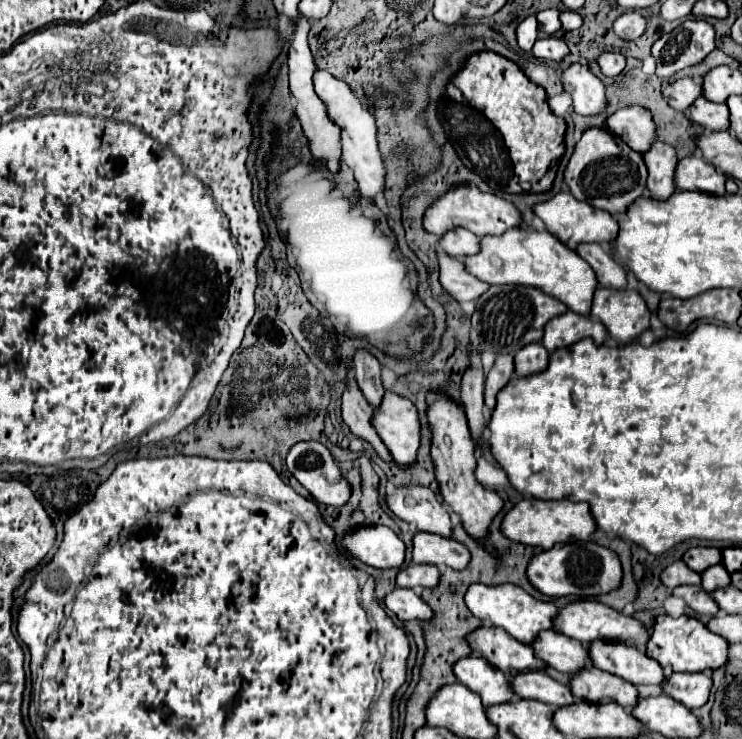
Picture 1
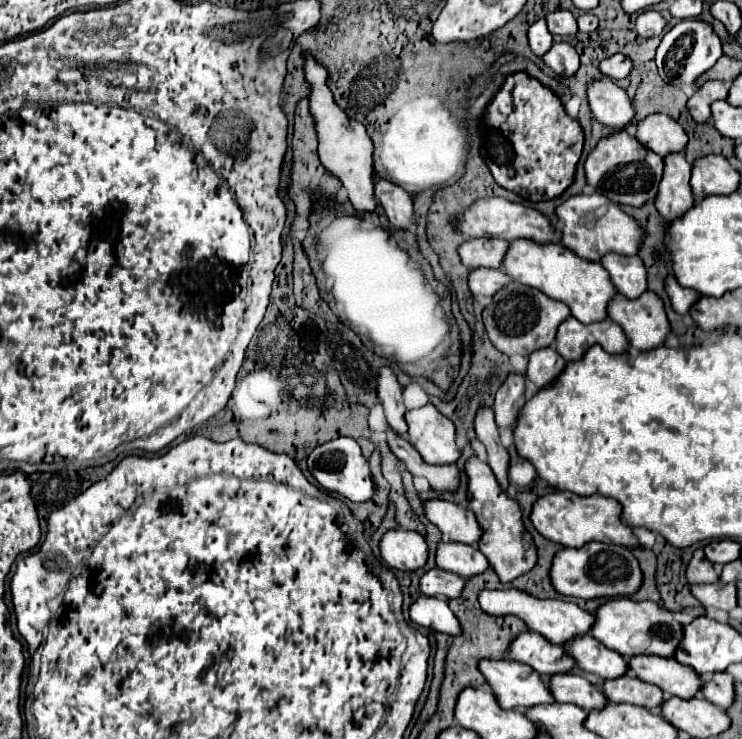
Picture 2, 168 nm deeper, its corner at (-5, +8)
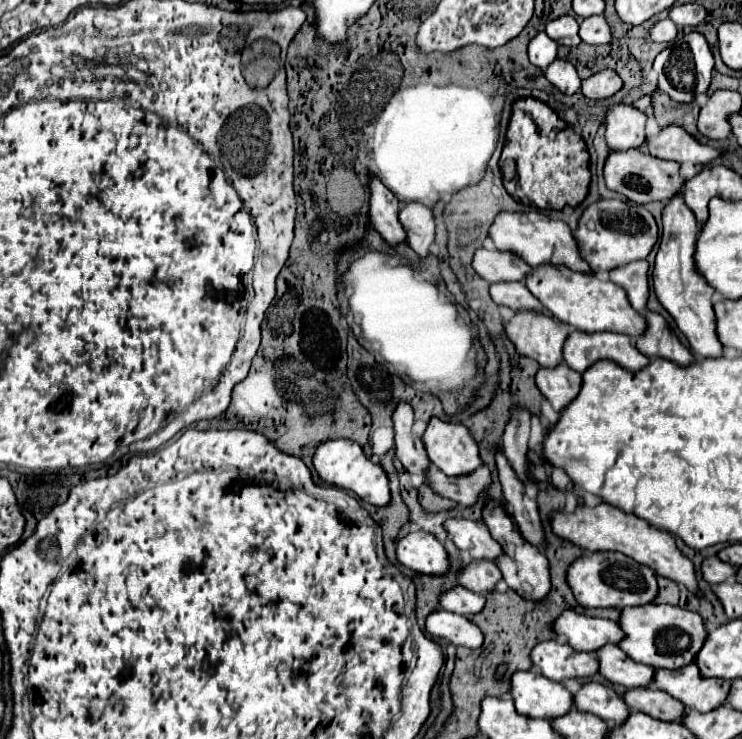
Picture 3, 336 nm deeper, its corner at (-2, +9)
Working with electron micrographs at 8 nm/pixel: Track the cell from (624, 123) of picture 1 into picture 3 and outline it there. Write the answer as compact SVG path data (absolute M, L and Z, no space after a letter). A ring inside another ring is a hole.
M675 124L661 128L661 132L655 136L647 136L645 148L657 158L673 162L707 164L719 156L719 150L699 144L691 134Z

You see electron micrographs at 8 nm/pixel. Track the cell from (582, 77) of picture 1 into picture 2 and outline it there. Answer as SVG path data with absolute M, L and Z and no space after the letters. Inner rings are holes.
M606 77L600 81L590 81L588 103L594 119L606 127L612 127L614 131L622 131L636 115L636 109L632 107L626 91Z

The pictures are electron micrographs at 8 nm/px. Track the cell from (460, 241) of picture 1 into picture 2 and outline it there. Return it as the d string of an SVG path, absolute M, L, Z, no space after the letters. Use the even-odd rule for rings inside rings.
M468 239L466 243L462 243L460 247L460 257L462 263L474 271L478 267L492 267L492 269L500 269L502 261L508 253L510 243L508 241L500 241L500 239Z

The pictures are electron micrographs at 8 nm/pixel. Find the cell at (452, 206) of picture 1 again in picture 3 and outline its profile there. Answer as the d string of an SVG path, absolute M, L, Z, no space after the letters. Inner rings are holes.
M501 210L489 228L489 238L495 242L495 248L519 254L529 266L551 262L551 264L565 264L571 270L591 272L587 262L579 256L577 242L571 234L571 228L561 220L551 220L543 212L507 212L507 210Z

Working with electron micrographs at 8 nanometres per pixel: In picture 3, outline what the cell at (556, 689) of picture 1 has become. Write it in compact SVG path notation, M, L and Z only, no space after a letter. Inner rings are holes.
M585 682L581 684L579 692L573 694L573 706L583 712L591 712L605 722L625 722L629 716L629 708L623 702L619 694L615 694L611 688L597 684L597 682Z

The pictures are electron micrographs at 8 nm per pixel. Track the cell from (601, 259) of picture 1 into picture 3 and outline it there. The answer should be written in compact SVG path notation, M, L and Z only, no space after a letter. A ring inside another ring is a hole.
M637 260L625 266L619 266L609 272L609 280L621 286L627 292L627 298L631 306L643 314L647 308L647 296L649 296L649 286L647 286L647 260Z

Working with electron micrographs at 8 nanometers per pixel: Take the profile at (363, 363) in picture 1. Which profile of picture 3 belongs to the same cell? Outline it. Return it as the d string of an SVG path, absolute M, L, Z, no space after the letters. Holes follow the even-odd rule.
M399 402L399 406L395 406L393 424L395 424L395 456L401 460L407 472L423 476L429 466L429 458L421 438L413 432L413 408L407 402Z

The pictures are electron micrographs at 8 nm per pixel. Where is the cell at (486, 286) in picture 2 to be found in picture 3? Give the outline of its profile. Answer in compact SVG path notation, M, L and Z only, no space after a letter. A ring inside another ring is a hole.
M495 282L489 286L489 294L495 304L505 304L513 310L527 308L535 312L545 312L541 302L527 290L523 282Z

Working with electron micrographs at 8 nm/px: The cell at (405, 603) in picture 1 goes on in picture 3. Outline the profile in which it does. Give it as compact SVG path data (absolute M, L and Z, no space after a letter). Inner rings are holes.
M435 608L427 620L425 628L435 638L445 638L447 642L455 646L467 646L467 648L479 648L483 644L481 630L469 622L467 618L459 614L451 614L443 608Z

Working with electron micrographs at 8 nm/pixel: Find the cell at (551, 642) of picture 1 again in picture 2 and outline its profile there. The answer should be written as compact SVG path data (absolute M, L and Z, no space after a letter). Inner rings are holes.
M592 635L574 639L574 643L566 643L564 647L570 651L570 655L574 655L580 669L600 675L602 679L618 679L628 673L628 661L616 651L604 647L604 643Z

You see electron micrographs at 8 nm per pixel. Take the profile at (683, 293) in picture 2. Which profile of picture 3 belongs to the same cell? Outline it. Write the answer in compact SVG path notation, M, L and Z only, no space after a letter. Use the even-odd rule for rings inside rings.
M675 194L675 198L669 198L663 208L663 234L661 234L661 246L655 258L655 270L653 270L653 288L657 294L657 300L663 304L663 308L675 318L679 330L687 336L691 348L699 352L703 358L717 358L721 356L721 342L715 334L715 316L713 316L713 288L703 280L703 276L695 274L695 240L699 234L699 224L695 222L695 214L685 204L683 194Z

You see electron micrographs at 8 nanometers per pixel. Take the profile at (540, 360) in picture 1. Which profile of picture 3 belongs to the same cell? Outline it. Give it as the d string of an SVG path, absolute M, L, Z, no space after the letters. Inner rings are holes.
M561 362L559 366L555 366L555 370L547 370L541 366L535 374L535 382L541 394L559 412L577 396L581 386L581 374Z

